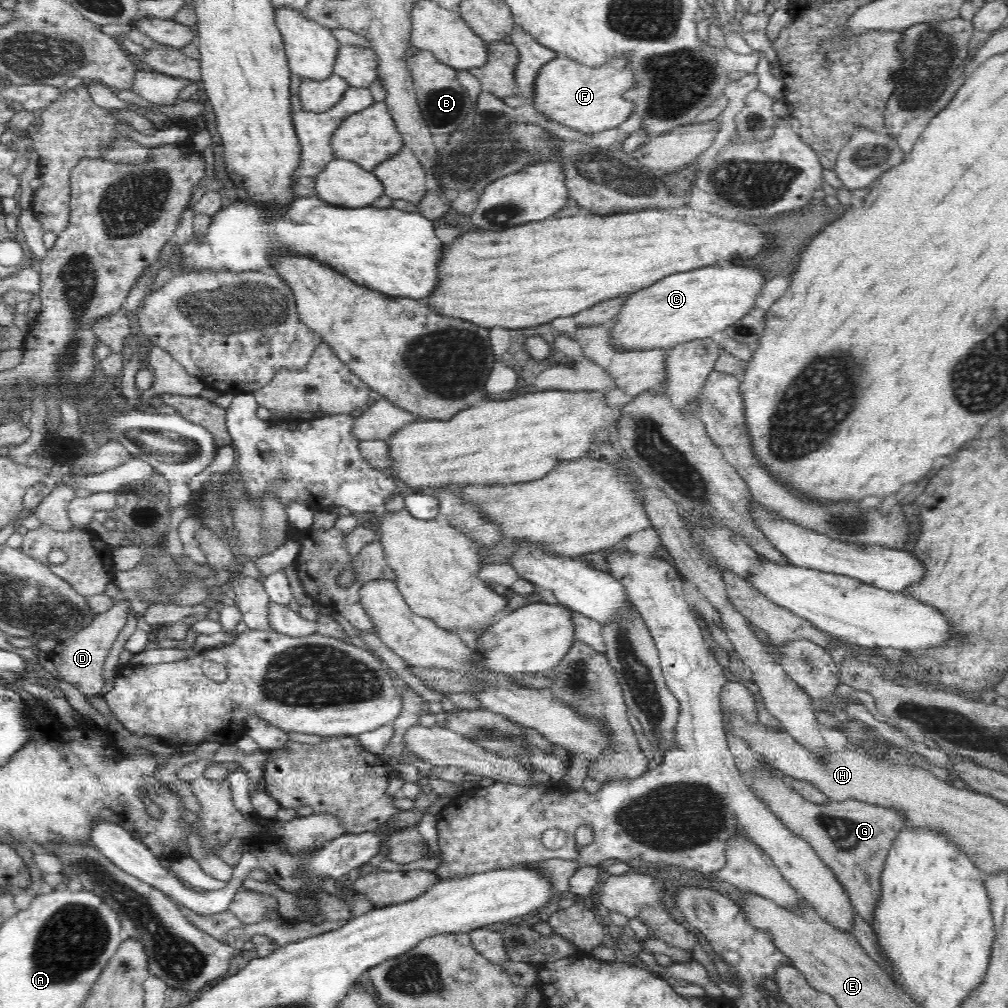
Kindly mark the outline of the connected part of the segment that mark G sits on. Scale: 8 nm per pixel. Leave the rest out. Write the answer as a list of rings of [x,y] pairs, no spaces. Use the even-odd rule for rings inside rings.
[[[730,734],[726,737],[734,762],[750,788],[792,833],[803,838],[818,853],[820,860],[848,893],[855,912],[871,925],[871,914],[879,901],[879,877],[882,876],[890,847],[903,829],[904,817],[887,808],[875,807],[856,799],[814,804],[800,796],[782,777],[763,770],[759,766],[762,759],[750,750],[746,742]]]

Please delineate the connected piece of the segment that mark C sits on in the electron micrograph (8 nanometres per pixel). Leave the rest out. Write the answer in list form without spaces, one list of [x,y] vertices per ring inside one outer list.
[[[736,264],[702,267],[662,277],[623,301],[611,320],[614,326],[607,334],[607,342],[615,350],[652,351],[710,337],[750,314],[765,284],[760,270]]]

